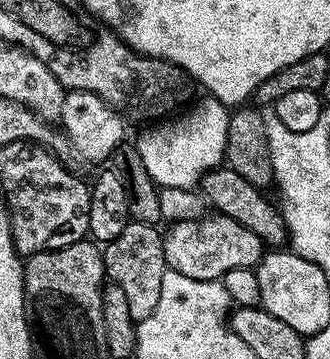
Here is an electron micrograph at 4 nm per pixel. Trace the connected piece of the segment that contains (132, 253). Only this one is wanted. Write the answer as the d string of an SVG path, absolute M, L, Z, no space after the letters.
M130 220L122 234L107 243L103 250L105 272L108 281L114 286L123 288L127 295L127 304L131 307L134 323L141 322L159 304L163 292L163 276L167 269L165 264L165 239L157 226L148 226L142 222Z

